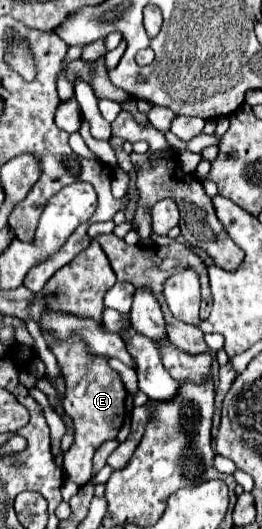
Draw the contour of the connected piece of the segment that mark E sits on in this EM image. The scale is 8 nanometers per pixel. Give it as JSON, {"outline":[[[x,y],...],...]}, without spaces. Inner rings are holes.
{"outline":[[[45,333],[49,349],[55,353],[61,373],[65,377],[65,399],[63,411],[75,421],[75,441],[69,451],[63,455],[63,473],[69,481],[77,485],[85,485],[93,475],[93,453],[95,449],[107,441],[115,439],[123,419],[125,419],[125,385],[117,371],[107,365],[107,357],[91,357],[85,351],[85,345],[79,339],[71,339],[67,343],[59,343]]]}

